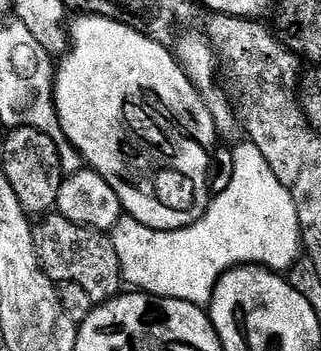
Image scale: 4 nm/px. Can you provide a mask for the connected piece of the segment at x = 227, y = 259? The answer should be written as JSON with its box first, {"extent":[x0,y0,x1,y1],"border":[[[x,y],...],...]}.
{"extent":[110,140,302,307],"border":[[[250,140],[241,141],[241,145],[232,153],[232,174],[228,177],[228,186],[213,201],[211,198],[207,202],[206,208],[192,224],[181,229],[151,229],[124,215],[110,230],[123,280],[127,284],[129,281],[133,290],[207,307],[212,303],[212,292],[218,279],[229,269],[238,265],[258,265],[273,271],[285,271],[302,257],[298,211],[290,191],[281,183],[278,175],[270,171],[270,163],[266,163],[262,151],[258,151]]]}

